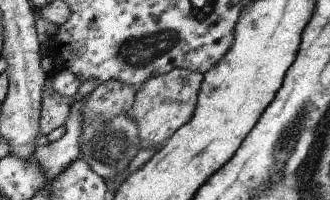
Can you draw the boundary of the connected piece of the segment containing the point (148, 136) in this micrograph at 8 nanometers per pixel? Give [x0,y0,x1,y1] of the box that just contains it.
[130,68,204,149]

